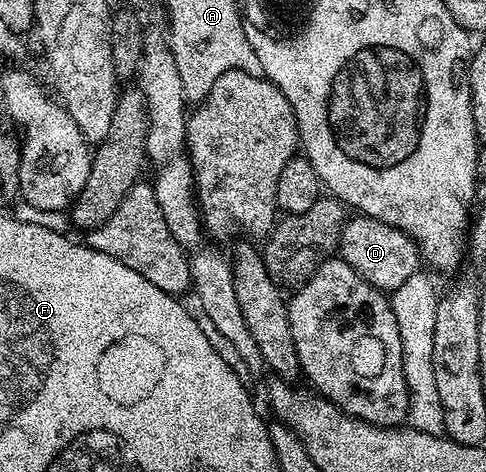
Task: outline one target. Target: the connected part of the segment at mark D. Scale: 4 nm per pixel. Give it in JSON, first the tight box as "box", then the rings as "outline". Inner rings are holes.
{"box":[339,216,423,292],"outline":[[[353,216],[340,227],[341,250],[339,256],[367,284],[371,284],[382,292],[391,292],[399,288],[411,275],[418,273],[423,259],[417,252],[417,247],[411,238],[391,224],[383,224],[378,218]],[[357,217],[357,218],[353,218]]]}

